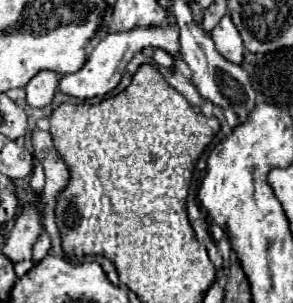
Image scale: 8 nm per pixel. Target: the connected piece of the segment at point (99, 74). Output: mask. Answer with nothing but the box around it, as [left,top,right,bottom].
[60,17,180,97]

